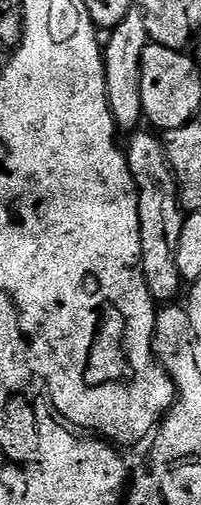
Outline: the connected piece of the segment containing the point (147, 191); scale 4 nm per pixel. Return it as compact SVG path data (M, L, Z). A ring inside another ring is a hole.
M136 132L126 145L126 161L136 189L140 191L138 200L138 220L140 221L140 264L144 271L144 279L148 281L148 290L153 299L160 304L168 304L182 287L182 279L176 263L178 240L182 236L185 211L178 197L176 177L168 165L168 156L164 152L163 141L155 133L140 134Z

